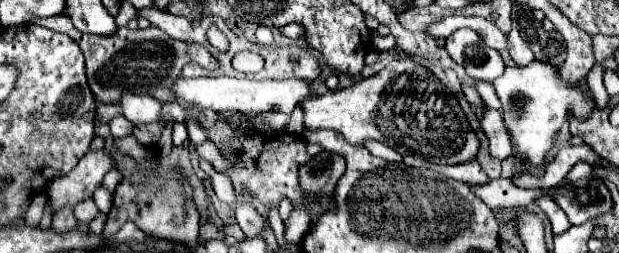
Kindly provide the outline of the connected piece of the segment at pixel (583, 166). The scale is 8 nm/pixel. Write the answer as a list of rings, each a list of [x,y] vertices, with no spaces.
[[[577,162],[577,164],[573,164],[573,168],[565,176],[565,180],[573,182],[573,180],[579,180],[579,178],[595,178],[595,168],[589,162]]]

